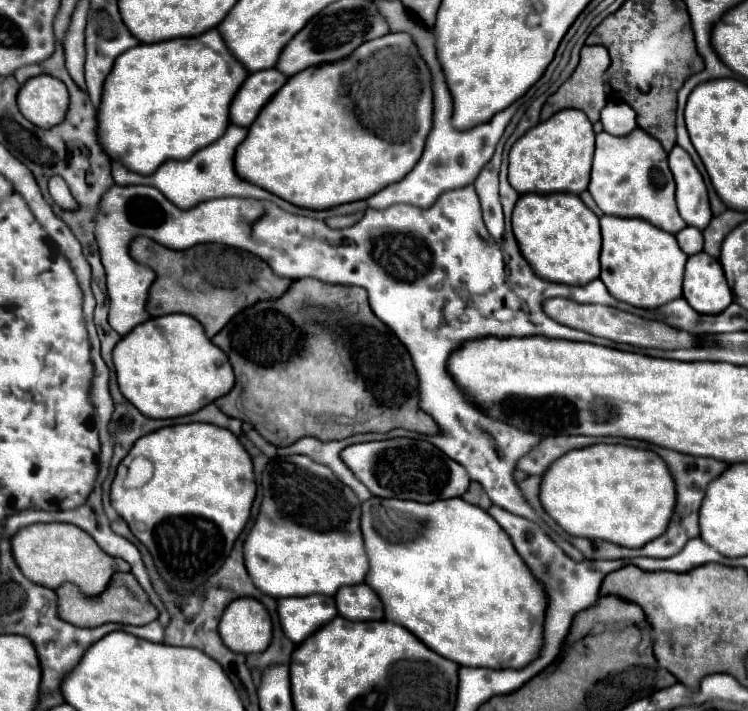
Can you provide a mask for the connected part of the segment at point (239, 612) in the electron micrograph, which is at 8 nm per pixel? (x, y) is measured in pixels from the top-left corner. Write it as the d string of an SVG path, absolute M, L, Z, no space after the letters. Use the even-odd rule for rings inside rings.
M254 598L234 600L218 624L222 642L238 654L264 652L272 638L272 620L266 608Z

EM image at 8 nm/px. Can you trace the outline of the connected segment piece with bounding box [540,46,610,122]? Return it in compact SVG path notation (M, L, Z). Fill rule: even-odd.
M584 46L580 52L580 64L574 70L574 74L558 88L556 94L552 94L546 100L546 108L550 110L542 110L540 118L548 120L552 114L556 114L562 108L576 108L582 110L590 122L598 122L600 118L600 110L606 104L606 94L604 94L604 72L610 66L610 56L608 50L604 46Z

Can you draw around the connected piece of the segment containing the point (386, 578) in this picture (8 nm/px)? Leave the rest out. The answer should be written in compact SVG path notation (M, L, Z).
M370 498L362 504L360 530L370 564L364 582L382 600L384 620L408 628L432 652L458 666L520 668L528 664L532 654L538 654L544 590L536 586L508 534L486 510L462 498L432 504Z

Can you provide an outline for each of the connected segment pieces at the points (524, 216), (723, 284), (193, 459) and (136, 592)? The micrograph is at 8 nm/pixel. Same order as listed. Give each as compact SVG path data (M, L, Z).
M524 194L512 212L512 230L522 256L540 278L564 284L588 284L600 276L598 216L574 194Z
M704 252L688 258L684 272L684 298L700 314L718 314L732 304L732 290L716 258Z
M206 422L166 426L138 438L128 456L118 464L110 488L112 508L126 520L132 534L150 550L160 578L176 594L196 592L220 570L234 540L250 518L254 496L256 482L248 452L230 430Z
M116 572L112 576L110 584L106 586L106 590L98 596L84 596L76 586L72 588L72 584L62 584L60 588L56 588L56 596L58 596L58 616L62 620L66 620L74 626L82 626L82 628L96 628L106 622L144 626L144 624L156 620L156 616L158 616L156 608L148 602L146 592L140 586L136 588L136 578L130 572Z

